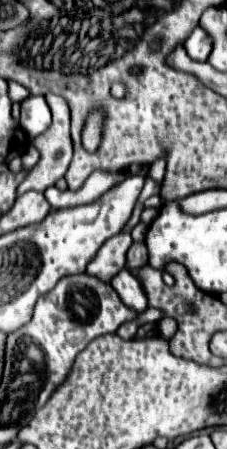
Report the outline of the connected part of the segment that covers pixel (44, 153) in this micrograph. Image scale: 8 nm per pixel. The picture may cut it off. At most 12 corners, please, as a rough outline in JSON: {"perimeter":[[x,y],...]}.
{"perimeter":[[46,98],[52,124],[32,140],[38,164],[18,186],[44,192],[72,160],[70,108]]}

